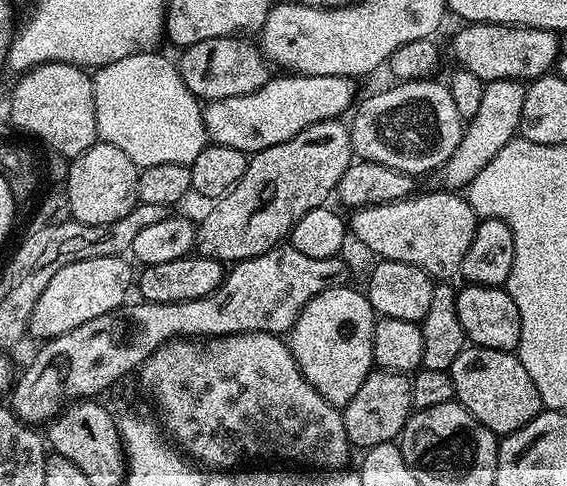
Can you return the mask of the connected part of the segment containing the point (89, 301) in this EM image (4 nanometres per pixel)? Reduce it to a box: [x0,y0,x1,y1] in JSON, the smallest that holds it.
[28,256,135,342]

